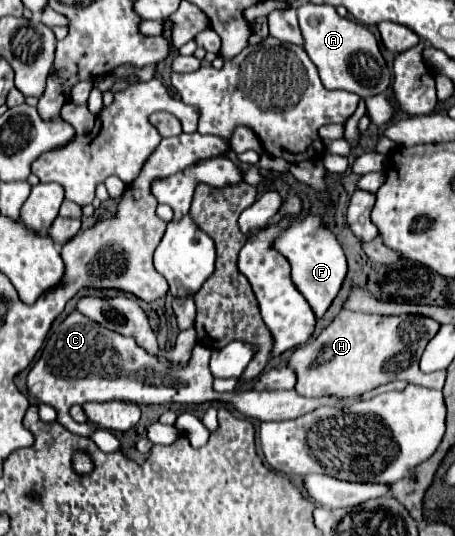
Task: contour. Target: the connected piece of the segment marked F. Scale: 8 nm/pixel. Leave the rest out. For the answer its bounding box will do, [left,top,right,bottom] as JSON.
[271,214,347,318]

